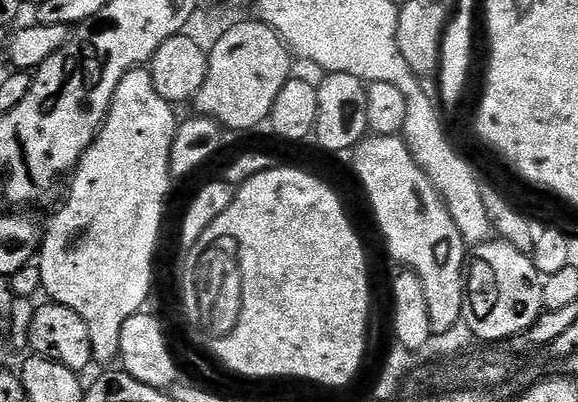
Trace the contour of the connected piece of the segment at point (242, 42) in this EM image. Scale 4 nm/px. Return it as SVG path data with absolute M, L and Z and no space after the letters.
M258 19L243 22L222 36L209 52L207 78L194 99L194 108L218 121L224 130L255 129L270 118L277 95L292 80L291 61L291 50L269 26Z

